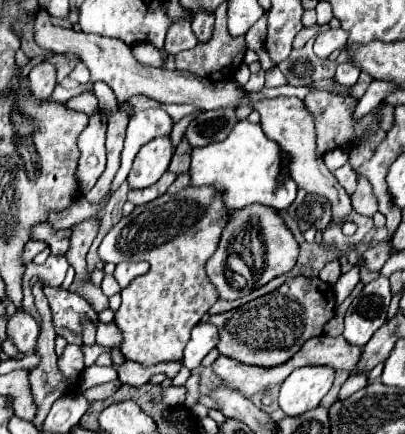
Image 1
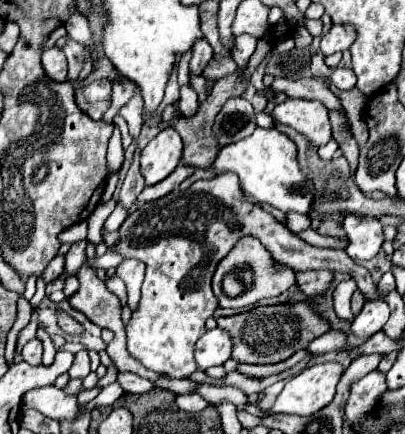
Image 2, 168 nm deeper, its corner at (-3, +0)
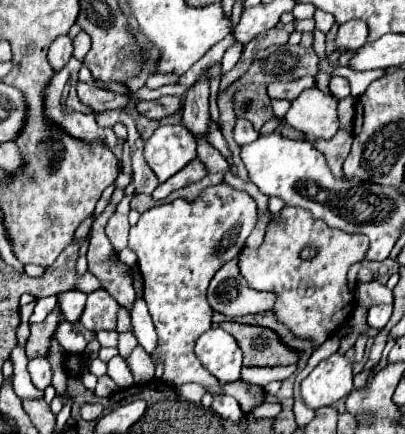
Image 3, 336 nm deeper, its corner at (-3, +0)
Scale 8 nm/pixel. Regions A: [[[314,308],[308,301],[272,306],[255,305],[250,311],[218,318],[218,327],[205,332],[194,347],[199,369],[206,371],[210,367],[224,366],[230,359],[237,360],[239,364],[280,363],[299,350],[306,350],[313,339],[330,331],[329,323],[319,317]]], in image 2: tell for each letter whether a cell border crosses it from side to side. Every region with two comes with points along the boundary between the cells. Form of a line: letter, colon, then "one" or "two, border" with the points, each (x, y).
A: two, border (218, 327), (222, 328), (232, 341), (232, 358)

